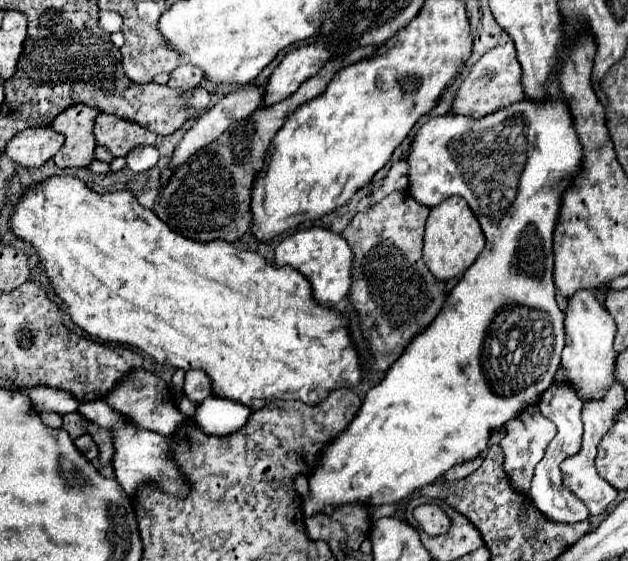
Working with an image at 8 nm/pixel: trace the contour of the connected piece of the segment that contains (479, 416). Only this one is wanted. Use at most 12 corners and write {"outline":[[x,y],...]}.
{"outline":[[543,103],[431,117],[415,201],[487,245],[303,497],[403,501],[553,383],[559,193]]}

